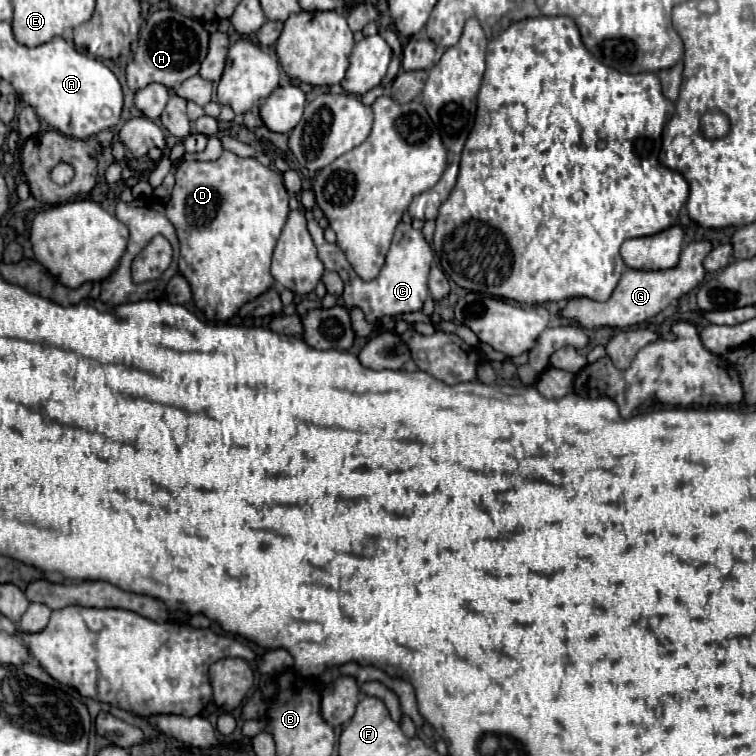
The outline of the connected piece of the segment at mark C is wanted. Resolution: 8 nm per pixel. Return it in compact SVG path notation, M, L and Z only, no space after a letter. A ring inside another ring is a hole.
M315 220L309 222L309 232L315 240L319 258L325 264L325 268L335 270L341 276L341 280L345 282L345 292L343 292L345 308L353 308L353 306L361 308L369 322L375 322L383 316L397 316L397 314L403 314L403 312L415 312L415 310L423 308L423 302L429 296L427 278L429 278L429 266L431 266L431 260L433 260L433 250L427 244L427 240L423 238L421 230L415 230L405 222L401 222L397 226L391 248L387 252L387 262L385 262L381 274L371 282L363 282L357 276L357 272L353 270L353 266L345 258L343 250L337 244L329 244L323 238L323 228Z

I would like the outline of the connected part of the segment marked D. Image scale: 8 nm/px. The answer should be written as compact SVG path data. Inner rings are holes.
M225 150L221 158L213 162L189 160L175 170L175 188L171 200L167 202L167 218L175 226L181 244L179 272L185 276L193 290L195 306L209 320L225 322L237 314L245 302L273 288L275 280L269 272L271 254L287 222L287 216L289 196L283 186L283 176L273 168L265 168L255 158L241 158Z

